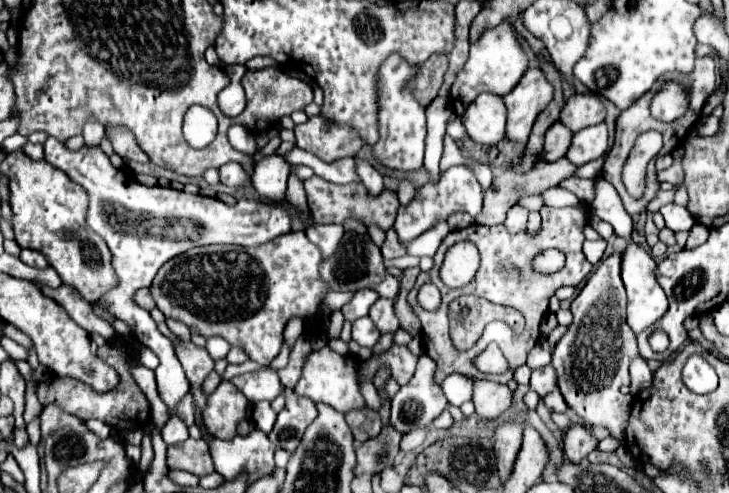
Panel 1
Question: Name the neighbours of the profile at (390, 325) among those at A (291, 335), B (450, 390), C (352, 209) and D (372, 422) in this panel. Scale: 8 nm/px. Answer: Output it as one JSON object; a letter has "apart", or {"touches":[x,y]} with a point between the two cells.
{"A":"apart","B":"apart","C":"apart","D":"apart"}

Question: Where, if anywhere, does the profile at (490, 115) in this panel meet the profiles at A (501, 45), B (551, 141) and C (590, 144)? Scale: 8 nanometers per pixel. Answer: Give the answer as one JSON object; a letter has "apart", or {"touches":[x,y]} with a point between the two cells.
{"A":{"touches":[478,95]},"B":"apart","C":"apart"}

